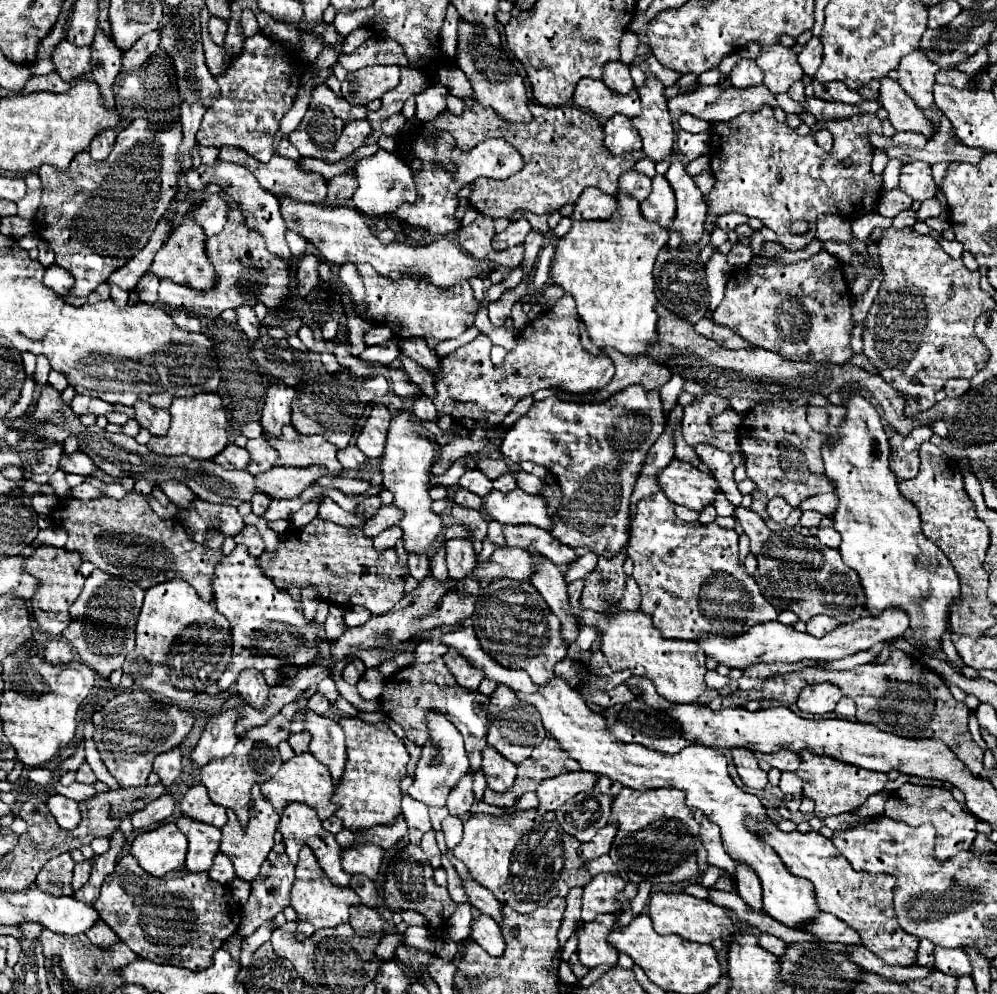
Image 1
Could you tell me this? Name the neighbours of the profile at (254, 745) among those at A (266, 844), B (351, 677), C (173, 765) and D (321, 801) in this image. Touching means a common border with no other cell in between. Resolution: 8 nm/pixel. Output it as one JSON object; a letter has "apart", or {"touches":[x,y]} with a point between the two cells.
{"A":{"touches":[249,809]},"B":"apart","C":"apart","D":{"touches":[272,774]}}

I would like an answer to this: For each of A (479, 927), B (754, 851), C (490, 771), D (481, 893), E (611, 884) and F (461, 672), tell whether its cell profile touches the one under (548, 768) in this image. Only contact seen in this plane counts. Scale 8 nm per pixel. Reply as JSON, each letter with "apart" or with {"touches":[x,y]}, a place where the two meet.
{"A":"apart","B":{"touches":[567,754]},"C":{"touches":[510,786]},"D":"apart","E":"apart","F":"apart"}

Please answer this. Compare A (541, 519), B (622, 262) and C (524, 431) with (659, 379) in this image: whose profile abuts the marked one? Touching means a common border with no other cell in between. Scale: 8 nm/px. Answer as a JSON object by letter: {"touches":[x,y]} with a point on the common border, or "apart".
{"A":"apart","B":{"touches":[623,354]},"C":{"touches":[623,389]}}

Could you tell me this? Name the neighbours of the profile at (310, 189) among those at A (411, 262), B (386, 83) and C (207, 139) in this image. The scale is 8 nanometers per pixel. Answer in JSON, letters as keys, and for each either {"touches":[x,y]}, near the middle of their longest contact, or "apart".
{"A":{"touches":[297,200]},"B":"apart","C":{"touches":[247,152]}}

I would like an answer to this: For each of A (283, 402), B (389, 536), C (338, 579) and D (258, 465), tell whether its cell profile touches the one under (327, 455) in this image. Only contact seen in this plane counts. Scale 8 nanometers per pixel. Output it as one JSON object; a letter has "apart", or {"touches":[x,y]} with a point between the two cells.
{"A":{"touches":[281,433]},"B":"apart","C":"apart","D":{"touches":[274,449]}}

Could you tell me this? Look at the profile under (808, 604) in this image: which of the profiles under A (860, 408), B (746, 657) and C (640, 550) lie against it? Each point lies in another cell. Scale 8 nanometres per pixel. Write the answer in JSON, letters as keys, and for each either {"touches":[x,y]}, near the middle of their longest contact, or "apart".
{"A":{"touches":[858,578]},"B":{"touches":[854,621]},"C":{"touches":[765,597]}}

